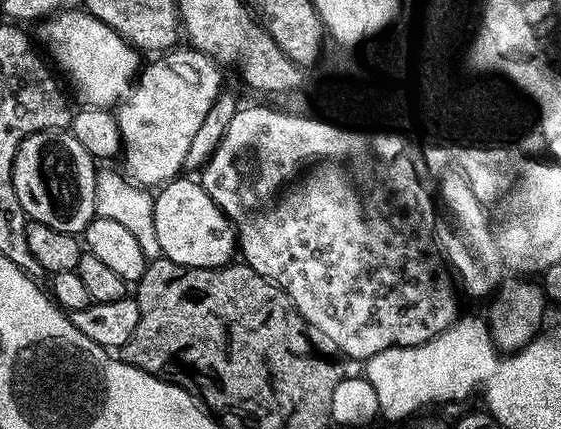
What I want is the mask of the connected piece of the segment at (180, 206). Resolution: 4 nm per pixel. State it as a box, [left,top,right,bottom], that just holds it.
[153,179,237,269]

